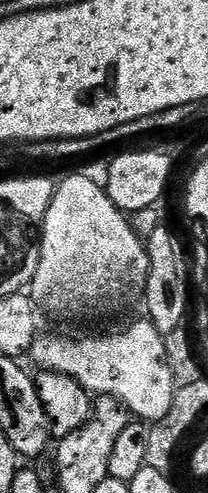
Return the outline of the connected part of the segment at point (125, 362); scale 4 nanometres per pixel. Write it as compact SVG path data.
M141 319L117 333L104 333L101 337L44 337L37 339L30 350L30 358L37 370L46 373L61 373L74 379L83 389L100 397L113 397L128 408L133 418L145 423L161 421L170 411L177 387L164 346L165 334L153 327L151 321Z

